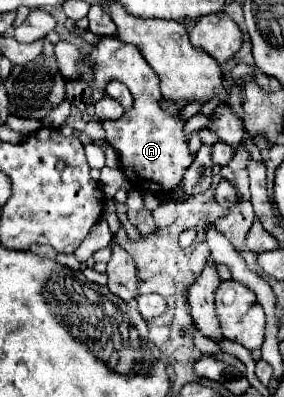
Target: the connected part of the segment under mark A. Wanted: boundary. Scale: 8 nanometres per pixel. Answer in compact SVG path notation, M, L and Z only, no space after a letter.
M103 36L93 48L89 62L95 70L93 82L103 82L105 86L105 82L121 80L133 94L134 104L131 110L118 120L102 122L111 146L119 152L123 174L139 192L151 192L159 196L171 194L181 184L185 170L195 160L195 156L187 148L187 136L183 134L185 118L181 116L181 112L167 112L159 106L159 102L163 100L159 78L147 64L147 60L141 56L141 52L131 44L125 44L113 36Z

